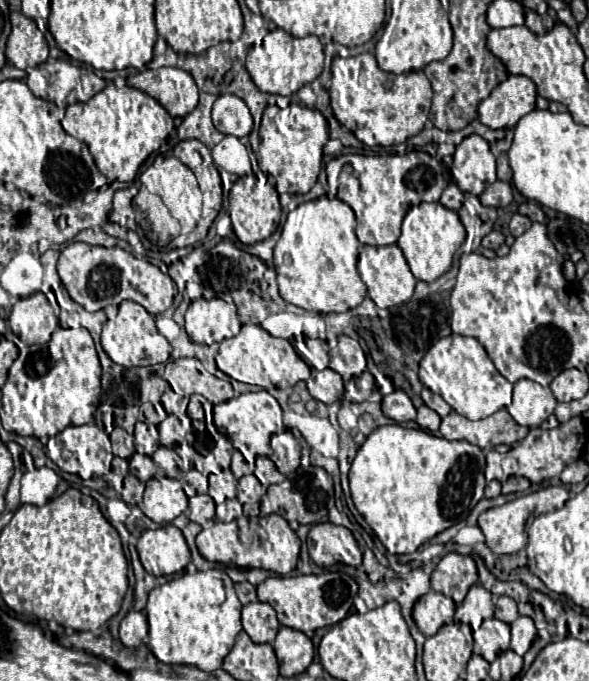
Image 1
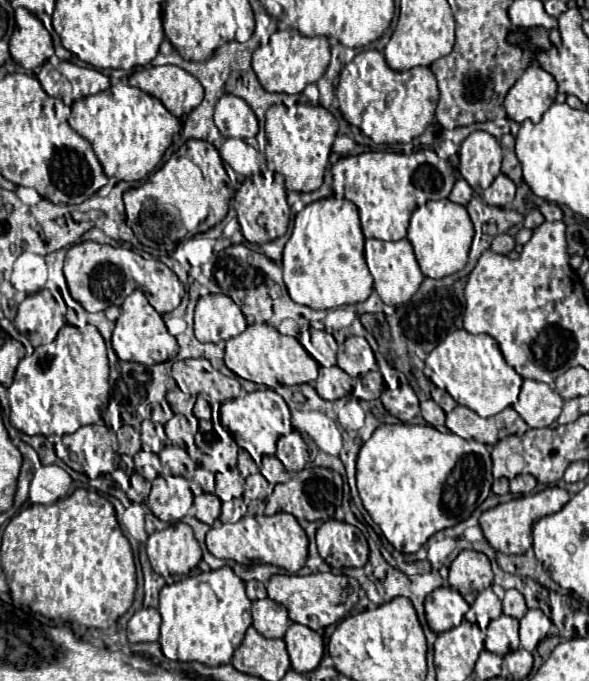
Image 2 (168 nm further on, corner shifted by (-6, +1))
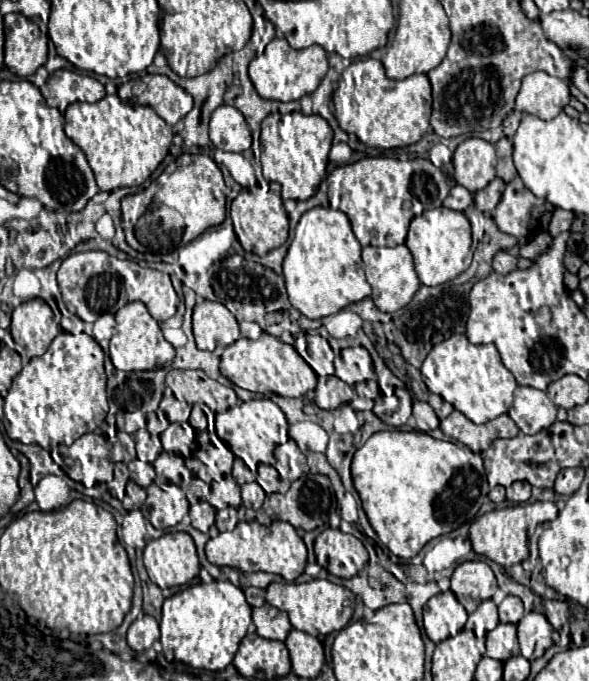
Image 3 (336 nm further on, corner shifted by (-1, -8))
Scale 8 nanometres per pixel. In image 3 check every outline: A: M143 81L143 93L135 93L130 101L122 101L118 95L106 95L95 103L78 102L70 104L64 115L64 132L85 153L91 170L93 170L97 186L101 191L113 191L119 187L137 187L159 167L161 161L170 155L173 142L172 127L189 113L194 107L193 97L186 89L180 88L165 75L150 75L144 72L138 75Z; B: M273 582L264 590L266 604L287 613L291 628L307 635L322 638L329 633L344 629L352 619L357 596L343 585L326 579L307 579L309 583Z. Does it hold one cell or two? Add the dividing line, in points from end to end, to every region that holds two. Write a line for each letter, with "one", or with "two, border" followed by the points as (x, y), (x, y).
A: two, border (133, 99), (140, 104), (150, 106), (172, 126)
B: one

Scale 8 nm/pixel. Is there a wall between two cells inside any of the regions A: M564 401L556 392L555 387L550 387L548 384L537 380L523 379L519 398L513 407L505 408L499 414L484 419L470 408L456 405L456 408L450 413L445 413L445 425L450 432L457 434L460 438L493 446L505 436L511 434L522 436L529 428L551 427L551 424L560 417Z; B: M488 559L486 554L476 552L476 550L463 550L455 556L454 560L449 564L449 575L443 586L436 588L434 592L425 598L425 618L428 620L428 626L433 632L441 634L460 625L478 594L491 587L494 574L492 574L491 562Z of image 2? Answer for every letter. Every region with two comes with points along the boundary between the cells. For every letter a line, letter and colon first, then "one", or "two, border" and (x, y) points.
A: two, border (513, 406), (513, 409), (529, 427)
B: two, border (445, 582), (451, 585), (469, 605)

